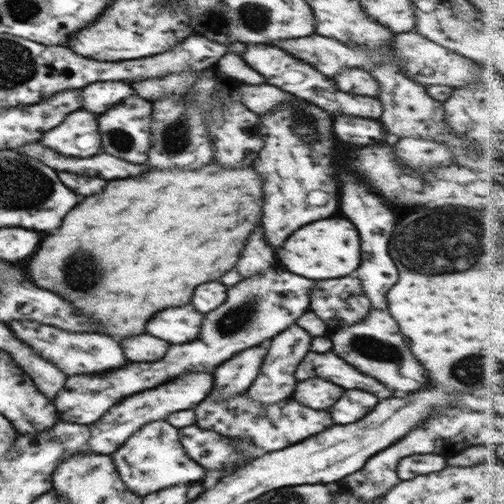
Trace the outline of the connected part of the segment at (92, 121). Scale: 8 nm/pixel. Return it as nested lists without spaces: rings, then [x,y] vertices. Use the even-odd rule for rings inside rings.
[[[81,108],[68,114],[60,126],[48,130],[48,134],[40,138],[40,142],[46,148],[72,158],[90,158],[104,152],[98,134],[96,114],[87,110],[84,112]]]

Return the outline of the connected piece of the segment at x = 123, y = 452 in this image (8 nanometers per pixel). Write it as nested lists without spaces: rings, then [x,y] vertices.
[[[166,420],[148,424],[148,428],[140,428],[116,451],[111,454],[115,469],[124,484],[134,494],[143,497],[158,492],[174,484],[189,484],[202,481],[208,476],[208,469],[194,462],[183,449],[178,436],[179,430]]]

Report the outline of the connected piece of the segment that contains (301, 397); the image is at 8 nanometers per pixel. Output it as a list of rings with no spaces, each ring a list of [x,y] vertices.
[[[307,378],[298,381],[293,396],[296,401],[314,410],[326,410],[328,406],[338,403],[340,394],[345,389],[323,378]]]

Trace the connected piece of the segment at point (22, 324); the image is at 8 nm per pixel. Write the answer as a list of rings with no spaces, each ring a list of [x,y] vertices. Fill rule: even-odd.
[[[10,321],[8,328],[24,344],[27,344],[36,355],[42,359],[54,363],[66,376],[76,376],[76,374],[98,374],[98,372],[108,372],[114,368],[124,366],[128,360],[124,358],[124,352],[116,340],[110,336],[102,334],[76,334],[76,332],[66,332],[58,330],[54,326],[44,326],[38,322],[30,321]]]

